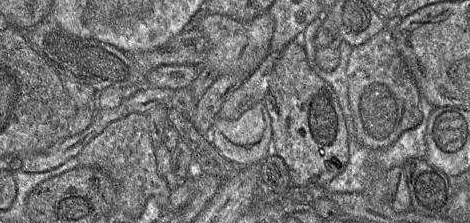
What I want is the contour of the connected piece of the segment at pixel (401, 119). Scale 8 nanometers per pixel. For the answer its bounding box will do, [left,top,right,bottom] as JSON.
[346,27,422,150]

